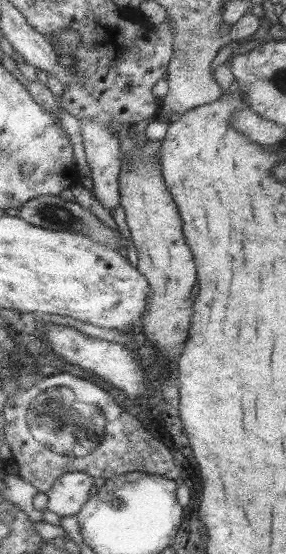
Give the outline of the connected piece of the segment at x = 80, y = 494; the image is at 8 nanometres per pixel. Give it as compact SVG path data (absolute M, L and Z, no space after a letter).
M82 471L63 473L56 478L51 489L45 492L48 496L46 509L58 515L76 515L90 497L93 477Z

